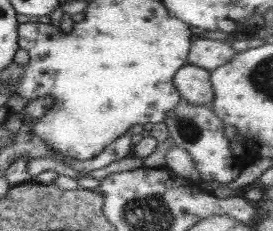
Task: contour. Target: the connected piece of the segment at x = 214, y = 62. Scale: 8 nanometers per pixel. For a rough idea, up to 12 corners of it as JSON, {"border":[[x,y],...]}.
{"border":[[195,37],[188,63],[210,72],[237,53],[231,44]]}

